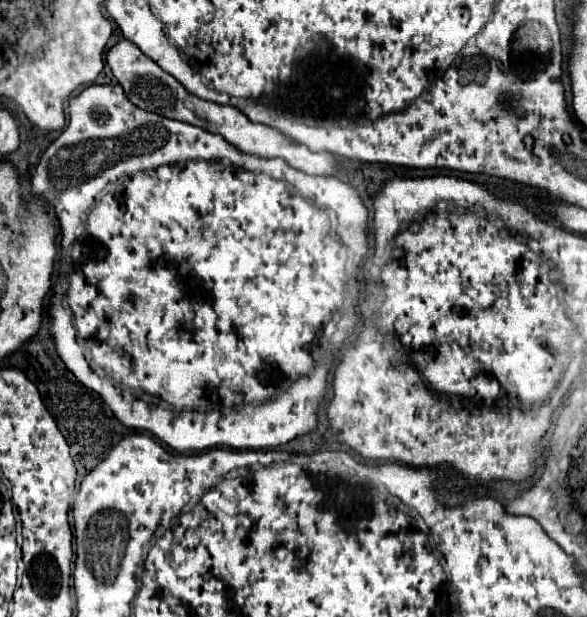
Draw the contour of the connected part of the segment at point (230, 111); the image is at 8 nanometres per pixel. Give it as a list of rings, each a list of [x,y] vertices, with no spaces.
[[[129,40],[117,42],[107,52],[107,64],[111,66],[111,72],[115,74],[115,78],[119,80],[119,84],[123,86],[127,98],[135,106],[139,106],[139,108],[143,108],[147,112],[157,112],[159,116],[175,118],[175,120],[189,122],[193,126],[205,128],[209,132],[217,132],[225,140],[229,140],[229,144],[233,144],[235,148],[241,148],[241,152],[249,152],[249,154],[261,156],[261,158],[281,158],[289,166],[293,166],[293,168],[297,168],[301,172],[307,172],[307,174],[331,176],[337,170],[337,162],[335,162],[333,154],[329,154],[329,152],[311,152],[307,146],[291,142],[287,136],[279,134],[277,130],[273,130],[273,128],[269,128],[265,124],[251,122],[235,106],[221,106],[221,104],[215,104],[215,102],[205,102],[201,98],[189,94],[173,76],[169,76],[167,72],[163,72],[149,56],[145,56]]]

